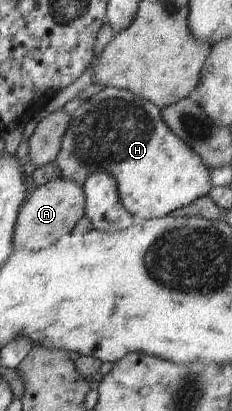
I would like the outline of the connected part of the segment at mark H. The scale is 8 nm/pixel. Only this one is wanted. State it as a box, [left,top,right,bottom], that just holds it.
[63,87,213,220]

